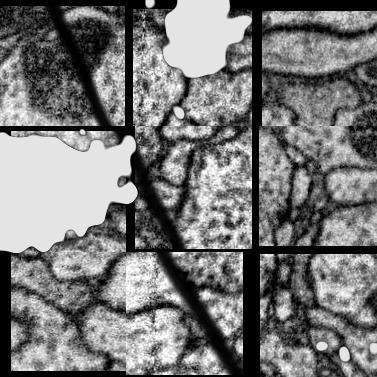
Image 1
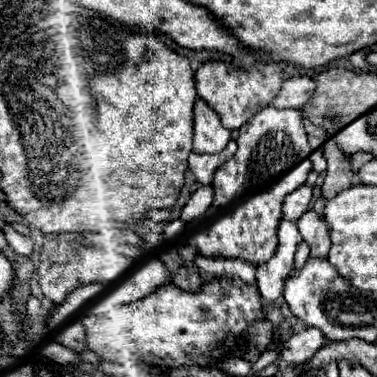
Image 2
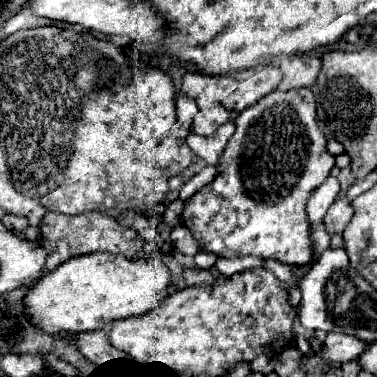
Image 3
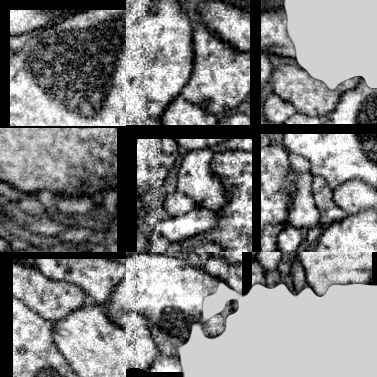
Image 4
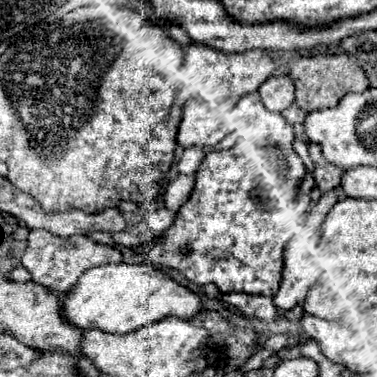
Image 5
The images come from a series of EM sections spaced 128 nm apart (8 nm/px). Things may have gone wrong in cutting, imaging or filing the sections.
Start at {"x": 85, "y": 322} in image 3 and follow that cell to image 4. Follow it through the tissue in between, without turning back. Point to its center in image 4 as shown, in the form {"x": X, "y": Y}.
{"x": 182, "y": 300}

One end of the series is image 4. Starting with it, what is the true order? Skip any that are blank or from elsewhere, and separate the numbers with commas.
4, 1, 5, 2, 3

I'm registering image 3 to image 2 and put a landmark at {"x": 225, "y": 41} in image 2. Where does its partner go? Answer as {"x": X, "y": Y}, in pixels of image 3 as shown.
{"x": 211, "y": 43}

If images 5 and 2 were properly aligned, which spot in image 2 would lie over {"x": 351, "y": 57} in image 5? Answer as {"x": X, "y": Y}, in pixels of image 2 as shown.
{"x": 363, "y": 74}

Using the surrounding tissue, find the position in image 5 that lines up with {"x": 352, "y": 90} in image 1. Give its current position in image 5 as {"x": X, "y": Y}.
{"x": 348, "y": 71}

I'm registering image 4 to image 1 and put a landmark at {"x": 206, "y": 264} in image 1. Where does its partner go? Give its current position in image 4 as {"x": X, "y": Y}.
{"x": 218, "y": 257}

